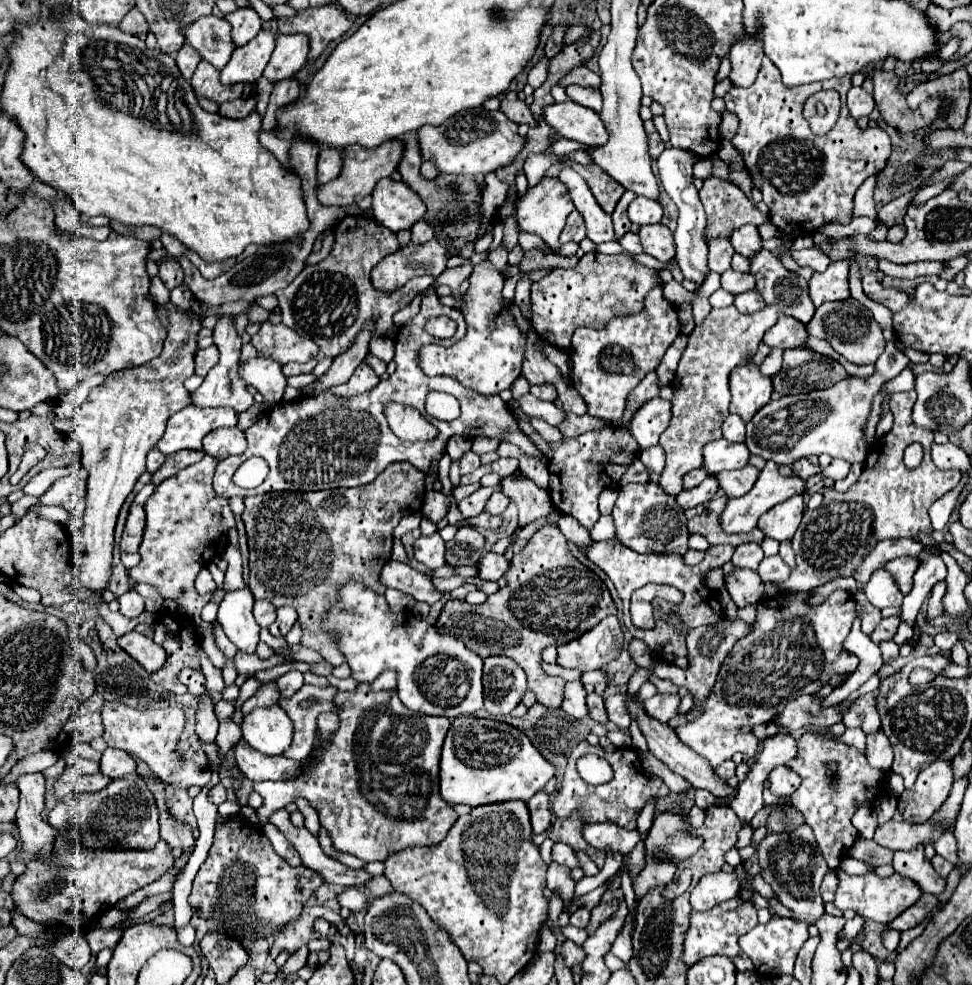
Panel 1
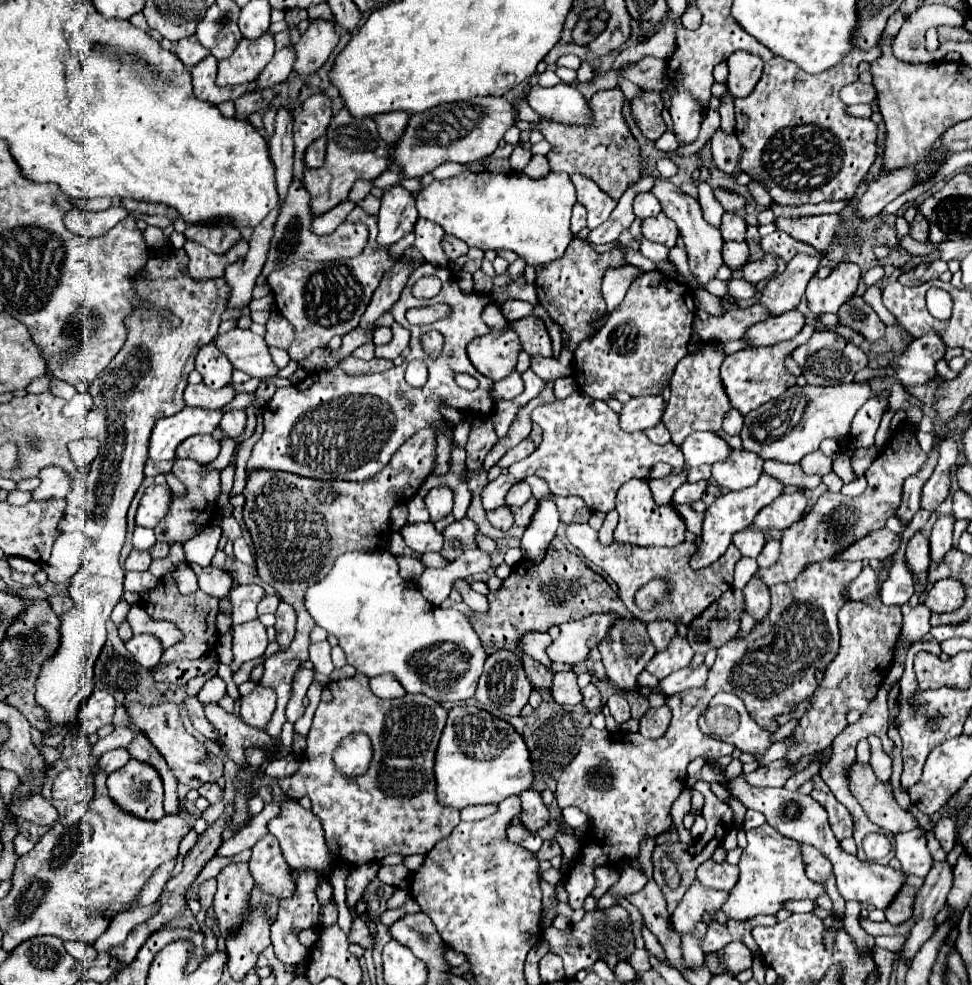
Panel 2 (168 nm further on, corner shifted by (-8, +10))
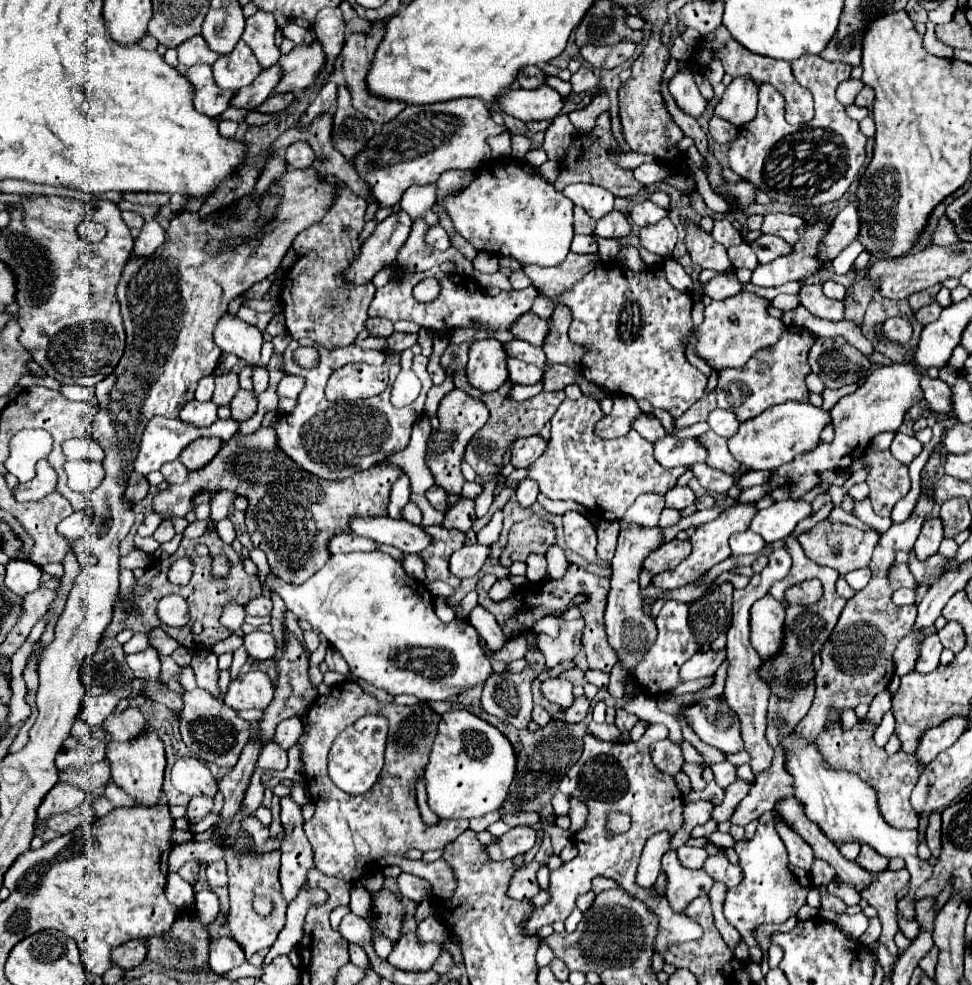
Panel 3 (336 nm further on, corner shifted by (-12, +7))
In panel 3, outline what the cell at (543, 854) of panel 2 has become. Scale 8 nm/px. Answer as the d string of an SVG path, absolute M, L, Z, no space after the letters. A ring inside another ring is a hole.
M532 861L528 867L522 867L516 871L512 883L510 883L510 889L508 889L508 895L514 897L514 899L524 899L524 897L534 897L540 889L534 889L534 873L540 869L542 863L538 861Z

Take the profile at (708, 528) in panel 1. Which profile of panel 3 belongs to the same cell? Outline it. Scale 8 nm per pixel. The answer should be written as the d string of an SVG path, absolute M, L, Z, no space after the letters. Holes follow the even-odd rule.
M664 509L660 515L660 527L664 527L664 529L674 527L680 523L680 519L682 519L682 515L678 509Z

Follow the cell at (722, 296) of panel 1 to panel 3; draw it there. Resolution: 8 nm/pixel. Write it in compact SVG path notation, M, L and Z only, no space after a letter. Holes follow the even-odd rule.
M780 294L770 304L782 311L790 311L799 305L799 300L795 295Z

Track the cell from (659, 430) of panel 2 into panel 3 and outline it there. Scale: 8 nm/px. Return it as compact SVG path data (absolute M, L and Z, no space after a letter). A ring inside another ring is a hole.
M646 413L640 415L640 417L634 421L632 429L638 431L638 433L640 433L646 441L650 441L650 443L656 443L662 435L668 433L654 415L646 415Z

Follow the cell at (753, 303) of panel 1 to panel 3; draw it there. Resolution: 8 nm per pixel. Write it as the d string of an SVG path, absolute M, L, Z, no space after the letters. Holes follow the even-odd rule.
M718 275L706 283L704 291L712 299L728 299L728 297L734 297L742 291L742 283L738 281L736 275Z

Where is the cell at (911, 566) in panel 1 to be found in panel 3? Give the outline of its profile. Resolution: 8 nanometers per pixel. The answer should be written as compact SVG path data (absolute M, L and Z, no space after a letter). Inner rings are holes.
M928 519L922 525L922 531L914 543L914 553L920 561L926 561L928 557L932 557L934 553L938 553L940 541L944 539L942 535L942 521L940 519Z

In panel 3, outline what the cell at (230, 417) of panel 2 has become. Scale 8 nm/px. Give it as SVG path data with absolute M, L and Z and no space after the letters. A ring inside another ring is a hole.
M238 391L230 403L230 409L232 409L232 417L238 419L238 423L248 421L256 413L256 397L246 391Z

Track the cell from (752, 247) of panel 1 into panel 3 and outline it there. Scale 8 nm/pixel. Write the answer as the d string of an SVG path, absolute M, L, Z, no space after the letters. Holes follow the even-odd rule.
M716 219L714 221L714 229L712 229L712 237L722 243L724 247L732 247L732 245L740 245L742 237L740 231L734 229L734 225L728 219Z

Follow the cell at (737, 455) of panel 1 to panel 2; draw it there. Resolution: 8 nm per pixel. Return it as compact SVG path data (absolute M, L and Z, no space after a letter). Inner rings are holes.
M692 432L682 444L680 452L688 468L698 468L702 464L714 464L726 458L726 440L718 438L714 432Z

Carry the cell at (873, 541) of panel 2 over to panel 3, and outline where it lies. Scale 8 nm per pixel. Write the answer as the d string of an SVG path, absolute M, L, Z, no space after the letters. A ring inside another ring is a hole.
M820 521L810 531L798 535L798 541L802 543L802 547L810 559L814 559L820 565L836 569L840 575L846 575L854 569L868 567L874 547L878 545L878 539L880 539L880 535L876 531L862 531L858 527L850 527L850 525L842 525L842 523L830 525L828 521ZM836 549L840 549L840 553L836 553Z

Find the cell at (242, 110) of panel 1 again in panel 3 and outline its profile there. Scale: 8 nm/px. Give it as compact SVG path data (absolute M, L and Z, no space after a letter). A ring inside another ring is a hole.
M294 93L272 95L272 97L268 97L268 99L258 107L258 111L260 111L260 113L278 113L278 111L286 109L292 99L294 99Z

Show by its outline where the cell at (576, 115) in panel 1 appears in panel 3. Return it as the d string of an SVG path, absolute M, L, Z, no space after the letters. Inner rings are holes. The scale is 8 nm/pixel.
M542 85L532 91L518 89L518 91L506 93L500 99L500 107L508 115L522 121L546 121L562 113L564 97L556 89Z

